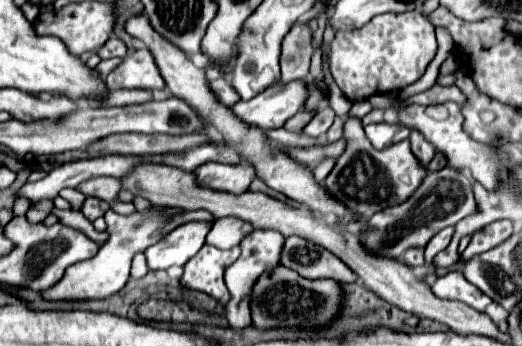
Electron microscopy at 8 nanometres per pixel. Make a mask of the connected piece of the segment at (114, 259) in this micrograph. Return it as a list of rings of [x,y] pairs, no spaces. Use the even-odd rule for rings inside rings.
[[[157,206],[153,210],[149,210],[149,212],[145,212],[145,214],[135,212],[131,216],[121,216],[121,214],[117,214],[117,212],[113,212],[109,208],[105,212],[109,240],[99,248],[99,252],[93,258],[69,266],[65,270],[63,278],[43,292],[43,300],[105,300],[105,298],[117,294],[125,286],[125,282],[129,278],[133,256],[137,252],[145,252],[147,246],[159,242],[175,226],[191,222],[191,220],[213,222],[215,218],[205,210],[183,212],[179,216],[173,216],[173,220],[163,220],[161,218],[161,208],[157,208]]]

